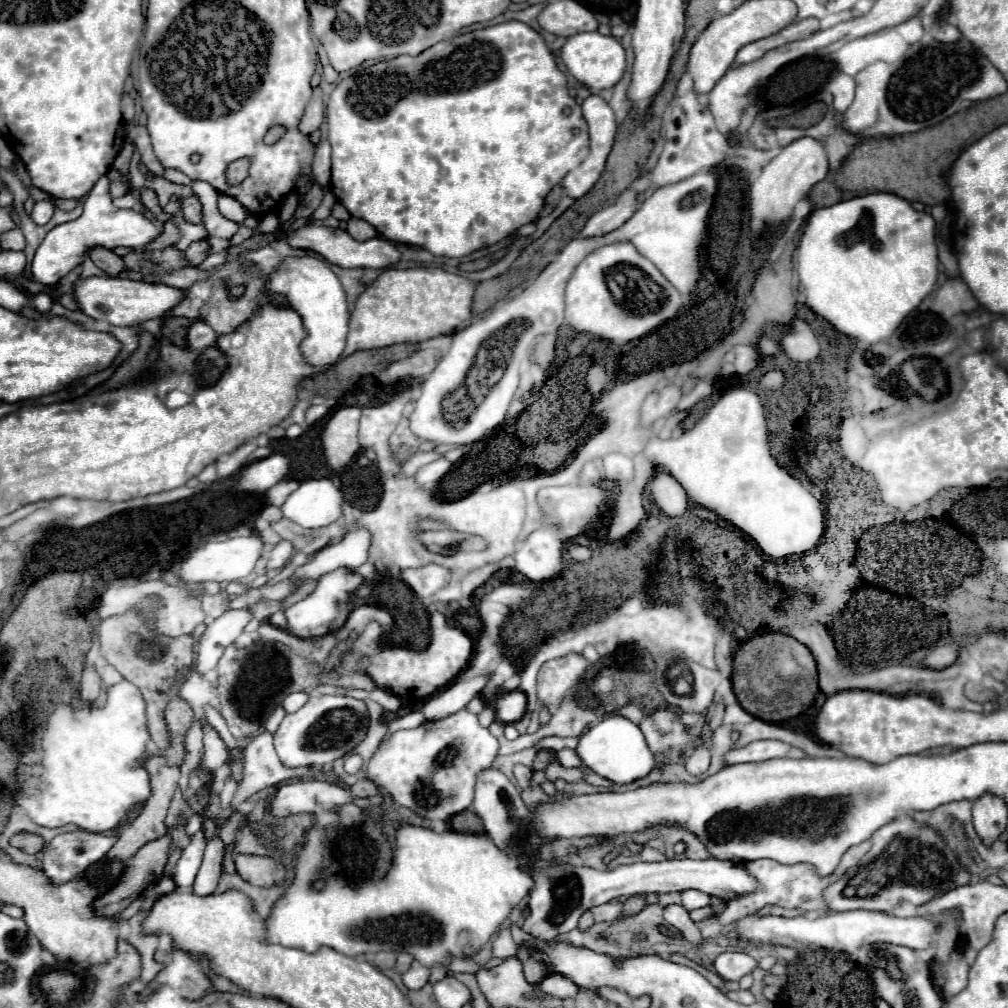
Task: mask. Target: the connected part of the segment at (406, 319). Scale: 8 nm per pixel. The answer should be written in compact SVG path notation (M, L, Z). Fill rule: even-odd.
M434 267L388 269L358 297L350 315L350 333L344 353L388 347L396 343L420 343L438 335L452 335L472 323L472 297L476 281Z

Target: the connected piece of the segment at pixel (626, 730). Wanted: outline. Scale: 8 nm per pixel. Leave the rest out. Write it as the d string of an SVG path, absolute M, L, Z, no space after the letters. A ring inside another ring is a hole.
M622 715L606 717L600 723L596 723L594 727L590 727L580 737L576 753L578 753L580 761L590 771L594 771L600 777L604 777L604 779L608 779L612 783L618 783L618 785L626 785L626 783L632 783L636 779L642 779L654 767L654 755L648 749L640 727L634 725L630 719L626 719Z

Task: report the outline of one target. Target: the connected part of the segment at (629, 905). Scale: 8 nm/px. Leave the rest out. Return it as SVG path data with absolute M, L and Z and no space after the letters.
M634 895L634 897L630 897L630 899L624 903L622 917L632 917L632 915L640 913L644 907L646 907L646 899L640 897L640 895Z

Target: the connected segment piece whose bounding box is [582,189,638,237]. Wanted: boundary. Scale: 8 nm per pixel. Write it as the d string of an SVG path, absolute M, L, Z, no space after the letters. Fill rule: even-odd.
M626 189L612 205L606 205L602 211L596 211L588 223L584 225L582 237L596 237L606 235L618 227L622 227L630 215L638 209L638 193L634 189Z

